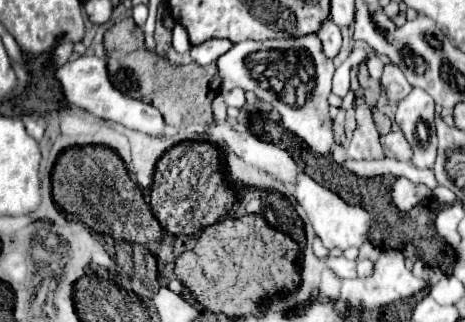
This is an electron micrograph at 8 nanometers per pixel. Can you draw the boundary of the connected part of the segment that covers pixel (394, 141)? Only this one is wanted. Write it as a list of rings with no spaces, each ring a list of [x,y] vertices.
[[[389,132],[389,134],[381,134],[379,142],[383,146],[383,152],[387,158],[395,158],[401,162],[409,162],[411,160],[411,146],[407,144],[405,136],[401,132]]]

